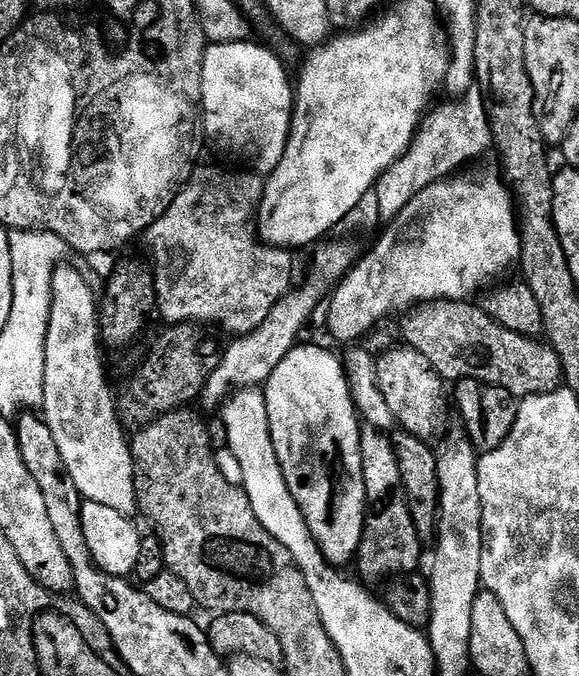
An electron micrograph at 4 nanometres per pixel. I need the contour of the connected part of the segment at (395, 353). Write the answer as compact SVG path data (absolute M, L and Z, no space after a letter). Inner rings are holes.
M405 344L380 354L376 362L376 377L386 401L387 409L395 423L403 431L414 434L428 447L437 447L448 424L446 410L447 385L430 364L424 354Z

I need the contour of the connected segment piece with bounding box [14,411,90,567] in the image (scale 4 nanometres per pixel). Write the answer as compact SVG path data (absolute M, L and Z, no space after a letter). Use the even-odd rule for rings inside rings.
M26 411L15 421L16 441L22 454L22 462L26 462L26 470L34 474L34 482L38 482L38 490L42 490L42 498L46 498L46 514L50 514L50 523L54 526L54 534L58 534L58 542L73 567L78 563L89 561L88 548L84 545L84 535L80 525L80 505L82 499L74 482L68 479L66 465L62 462L61 452L50 434L50 426L35 411Z

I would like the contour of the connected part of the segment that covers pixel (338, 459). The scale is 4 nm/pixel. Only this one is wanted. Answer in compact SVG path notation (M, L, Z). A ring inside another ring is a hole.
M303 344L295 347L278 363L278 368L270 374L262 391L274 450L286 478L286 486L294 502L298 502L300 513L304 516L310 534L316 539L320 553L329 564L341 566L355 557L364 528L368 481L362 478L362 454L365 451L360 447L362 424L356 406L352 403L341 357L316 344Z

